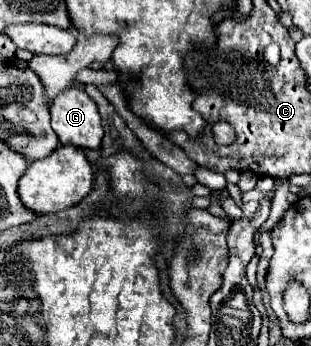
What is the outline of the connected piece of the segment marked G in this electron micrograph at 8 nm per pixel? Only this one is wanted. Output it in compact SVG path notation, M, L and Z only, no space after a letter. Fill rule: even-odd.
M68 88L60 92L50 104L52 128L58 134L60 144L72 144L78 148L98 150L104 130L96 102L80 88Z

